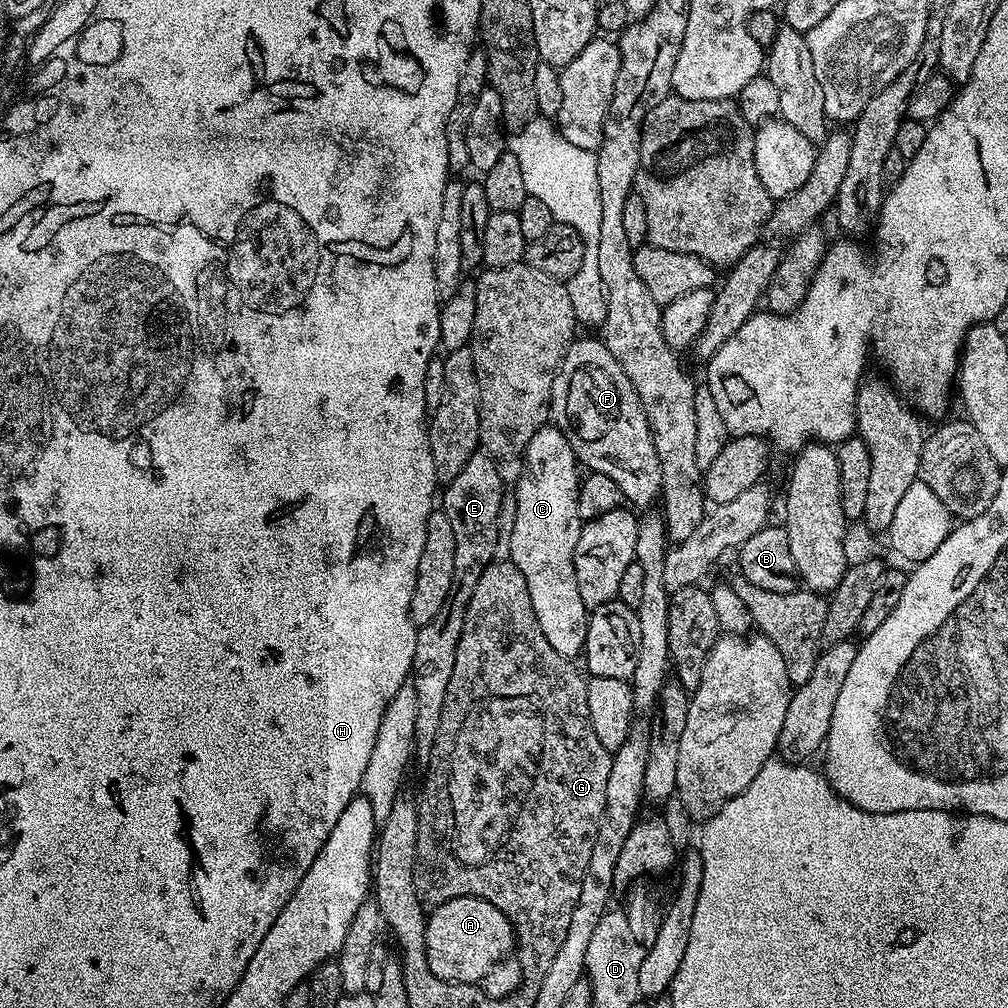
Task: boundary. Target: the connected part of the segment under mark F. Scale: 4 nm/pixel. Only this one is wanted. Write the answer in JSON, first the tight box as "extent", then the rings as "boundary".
{"extent":[551,339,662,510],"boundary":[[[573,339],[572,345],[562,358],[560,369],[556,372],[552,387],[551,419],[555,427],[559,428],[561,434],[570,442],[577,461],[588,472],[606,474],[606,478],[611,478],[614,482],[618,482],[618,486],[622,486],[622,494],[629,505],[637,504],[632,506],[640,510],[647,509],[655,505],[652,504],[655,500],[657,503],[661,499],[662,470],[654,450],[648,419],[642,410],[642,402],[630,378],[626,378],[622,366],[618,366],[614,354],[606,350],[603,339],[580,339]]]}

